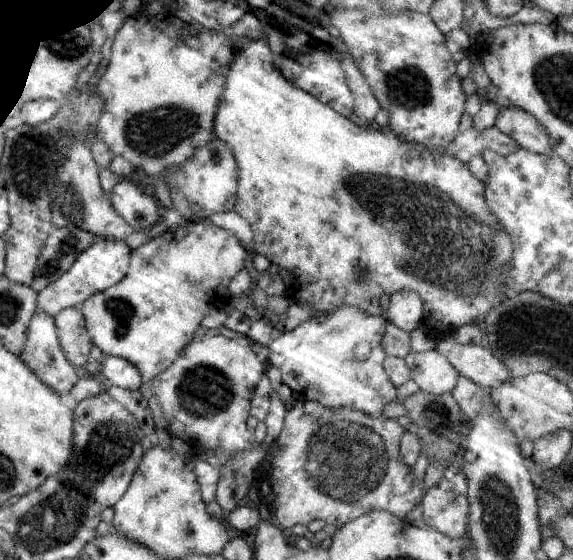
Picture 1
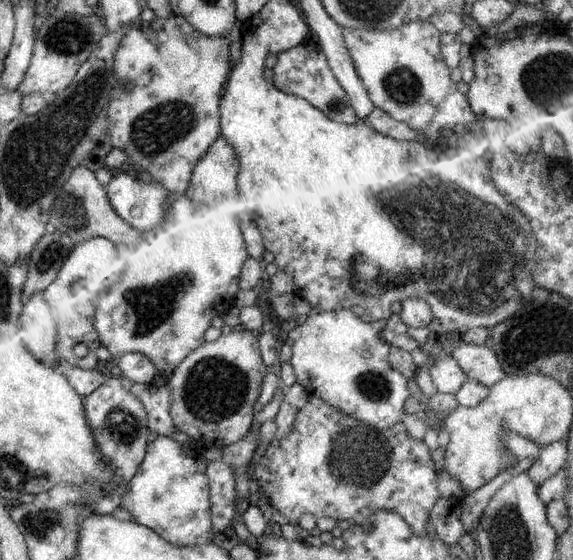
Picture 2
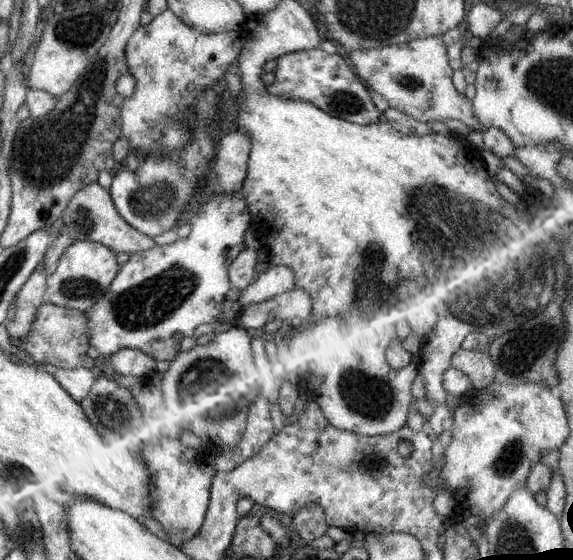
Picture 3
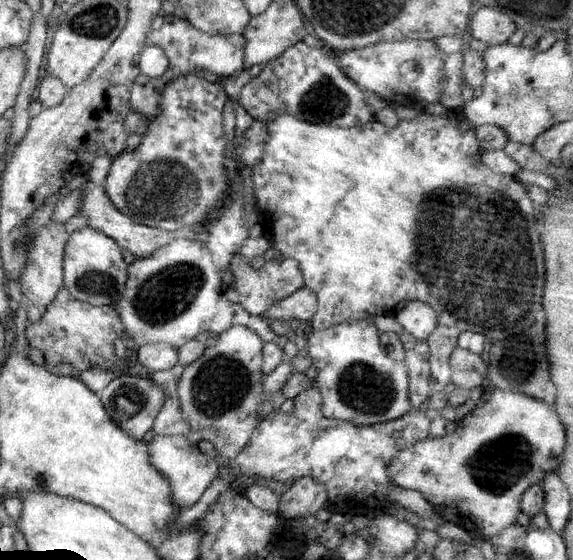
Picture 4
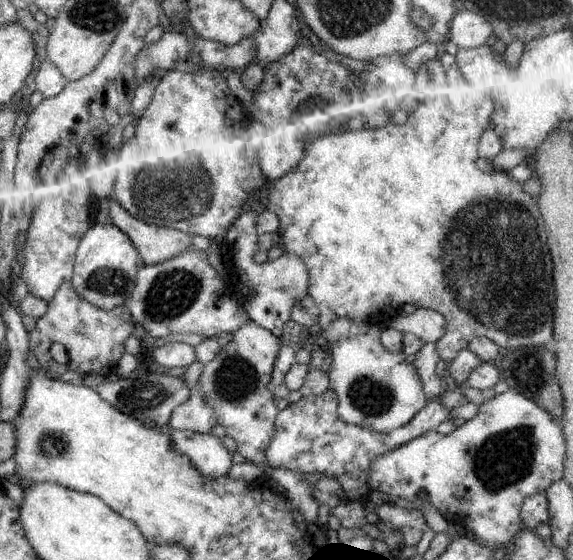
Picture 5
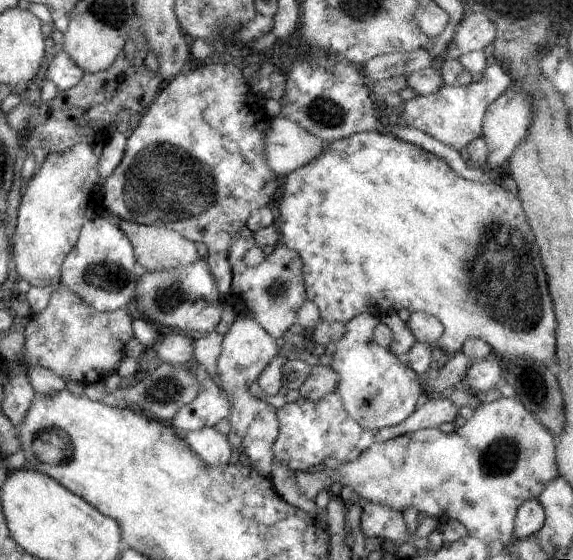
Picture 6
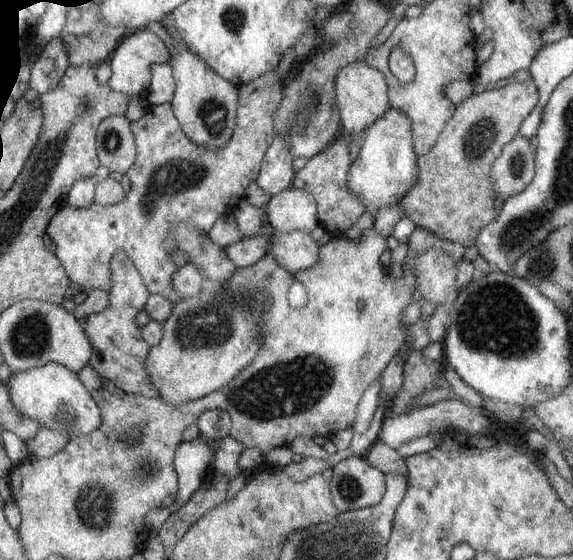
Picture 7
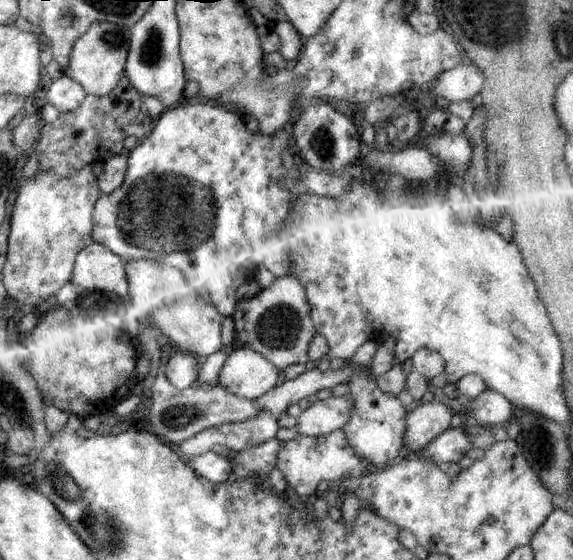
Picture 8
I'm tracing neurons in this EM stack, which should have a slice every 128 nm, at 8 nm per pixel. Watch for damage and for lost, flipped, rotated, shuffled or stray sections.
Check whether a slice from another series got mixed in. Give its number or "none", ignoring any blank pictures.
7

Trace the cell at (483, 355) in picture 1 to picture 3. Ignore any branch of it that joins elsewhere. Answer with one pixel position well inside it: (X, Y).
(479, 369)

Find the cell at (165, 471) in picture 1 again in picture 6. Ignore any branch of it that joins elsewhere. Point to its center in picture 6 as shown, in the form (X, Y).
(213, 447)

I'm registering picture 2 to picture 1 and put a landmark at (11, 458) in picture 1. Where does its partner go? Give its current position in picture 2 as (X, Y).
(17, 455)

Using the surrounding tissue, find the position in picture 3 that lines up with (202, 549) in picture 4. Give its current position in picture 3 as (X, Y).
(212, 556)

